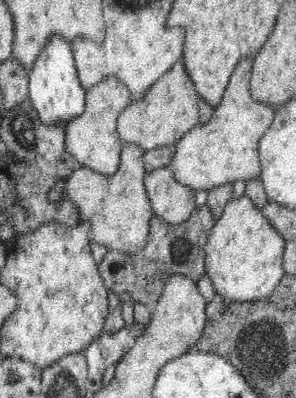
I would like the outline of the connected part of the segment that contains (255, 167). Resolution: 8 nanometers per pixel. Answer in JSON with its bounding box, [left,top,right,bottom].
[167,57,276,193]

